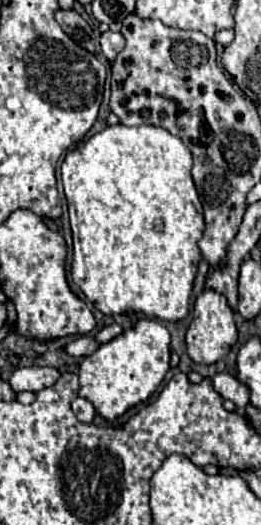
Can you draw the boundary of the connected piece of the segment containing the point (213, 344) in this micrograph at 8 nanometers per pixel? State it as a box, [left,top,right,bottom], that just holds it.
[186,290,238,364]

